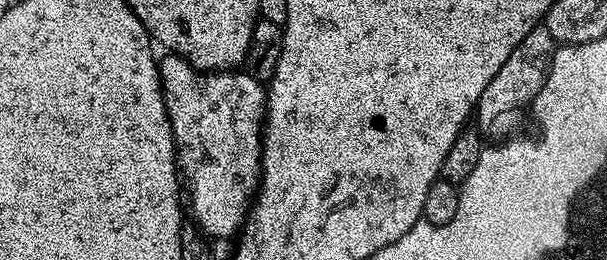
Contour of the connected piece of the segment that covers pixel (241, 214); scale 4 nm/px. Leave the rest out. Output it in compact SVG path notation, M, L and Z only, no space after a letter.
M163 55L158 58L159 63L159 82L163 85L163 98L167 114L171 120L171 130L175 136L175 155L177 158L177 169L180 174L191 176L191 209L195 212L195 217L199 220L199 225L211 237L215 239L234 238L242 230L249 217L249 210L256 200L257 194L261 189L261 170L263 167L263 148L265 134L265 118L267 116L267 95L268 90L264 82L253 79L245 71L220 71L217 73L204 73L193 68L183 57L174 55Z

